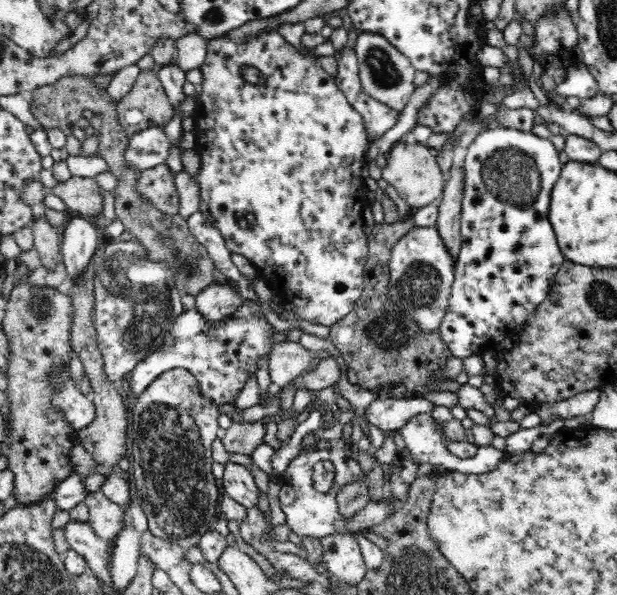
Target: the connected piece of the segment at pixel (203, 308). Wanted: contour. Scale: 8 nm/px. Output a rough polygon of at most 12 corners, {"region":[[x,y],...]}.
{"region":[[211,284],[196,295],[195,311],[208,326],[242,305],[230,285]]}

